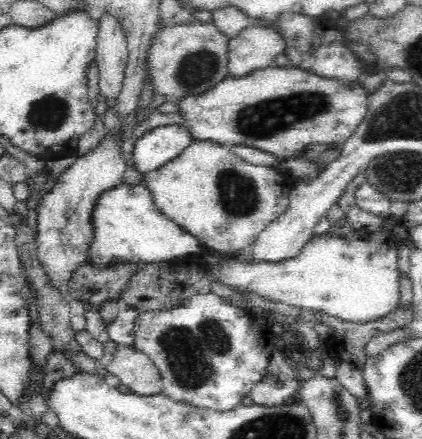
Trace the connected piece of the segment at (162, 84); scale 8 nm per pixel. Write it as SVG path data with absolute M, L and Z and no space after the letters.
M193 16L178 25L162 27L154 36L147 56L153 94L178 102L183 96L202 94L225 80L230 75L229 40L214 23L202 24Z

